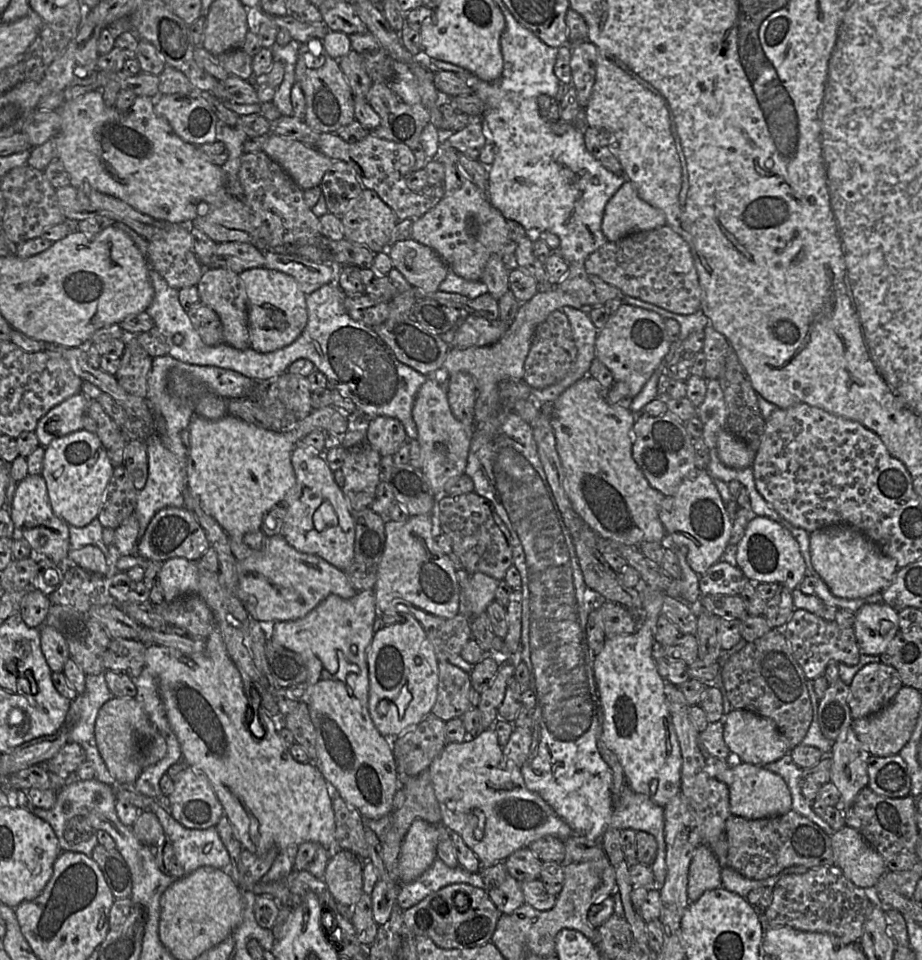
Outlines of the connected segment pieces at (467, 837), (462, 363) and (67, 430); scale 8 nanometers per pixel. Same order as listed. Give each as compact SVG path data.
M493 726L461 743L447 743L427 771L440 806L442 824L462 837L482 867L504 862L513 852L543 836L565 840L574 834L538 794L527 789L520 768L504 759Z
M557 287L540 288L530 301L520 305L514 322L497 343L490 346L469 347L466 349L451 348L442 370L435 373L434 376L446 385L451 374L457 372L468 373L475 379L478 392L491 392L497 384L505 380L523 380L524 363L536 328L553 311L561 310L564 306L587 310L578 298L557 289Z
M78 393L41 417L35 430L40 446L47 447L54 439L82 430L89 401L83 393Z

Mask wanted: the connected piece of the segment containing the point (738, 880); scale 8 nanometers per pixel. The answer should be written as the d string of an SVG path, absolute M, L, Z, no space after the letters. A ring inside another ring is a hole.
M790 866L776 875L762 880L748 879L734 871L729 867L721 869L721 885L728 891L738 894L741 897L747 896L747 894L754 888L758 887L770 887L774 885L783 877L789 874L804 874L809 869L805 866Z

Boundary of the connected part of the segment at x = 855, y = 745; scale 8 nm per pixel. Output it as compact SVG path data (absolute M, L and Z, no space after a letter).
M850 727L834 741L831 753L824 756L832 760L830 782L840 792L836 807L843 813L853 804L857 794L868 786L867 761L870 753Z

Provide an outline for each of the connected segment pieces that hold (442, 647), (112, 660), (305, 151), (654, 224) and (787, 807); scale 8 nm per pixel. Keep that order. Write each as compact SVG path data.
M397 603L393 611L383 611L380 613L382 614L384 625L401 622L403 614L413 615L421 624L429 641L433 645L438 661L447 661L452 655L459 654L464 645L472 638L469 620L461 614L457 614L453 618L440 618L408 603Z
M113 638L103 656L106 670L139 676L145 667L146 645L137 639Z
M269 134L263 150L303 190L319 186L333 160L314 147L287 136Z
M626 180L607 202L601 229L608 242L667 225L665 213L645 202L635 184Z
M747 763L730 766L732 782L729 787L729 804L732 815L746 819L762 819L780 816L792 810L792 798L788 786L774 772Z

